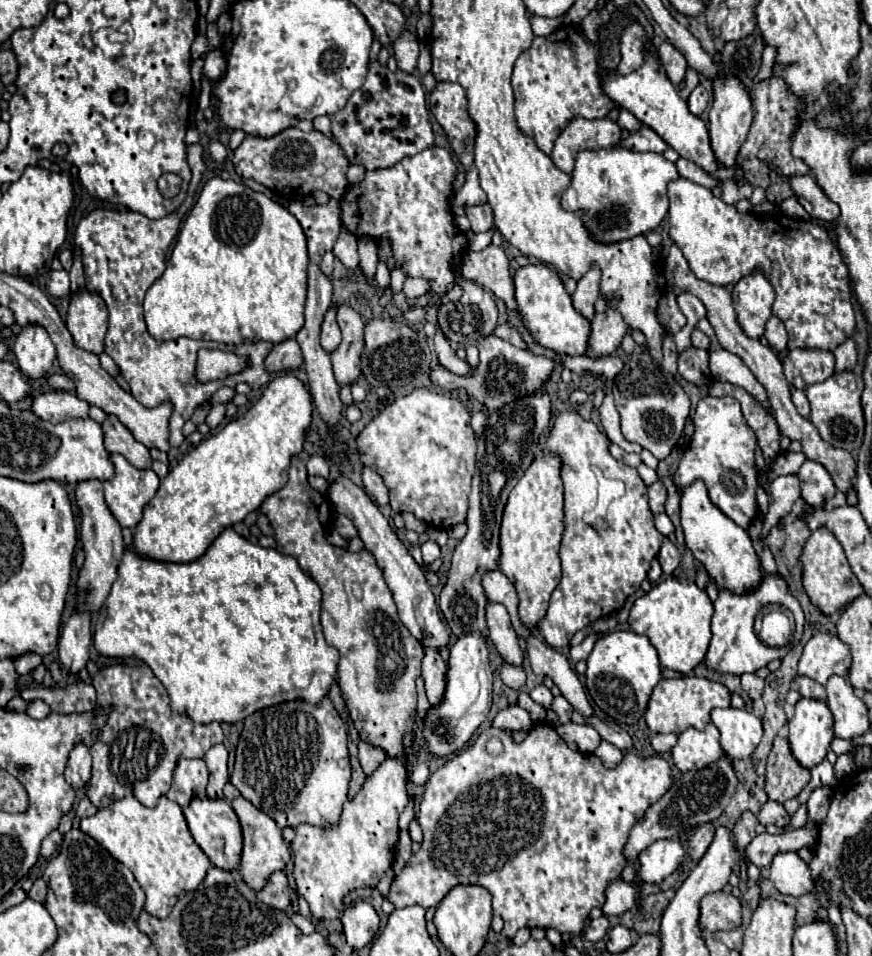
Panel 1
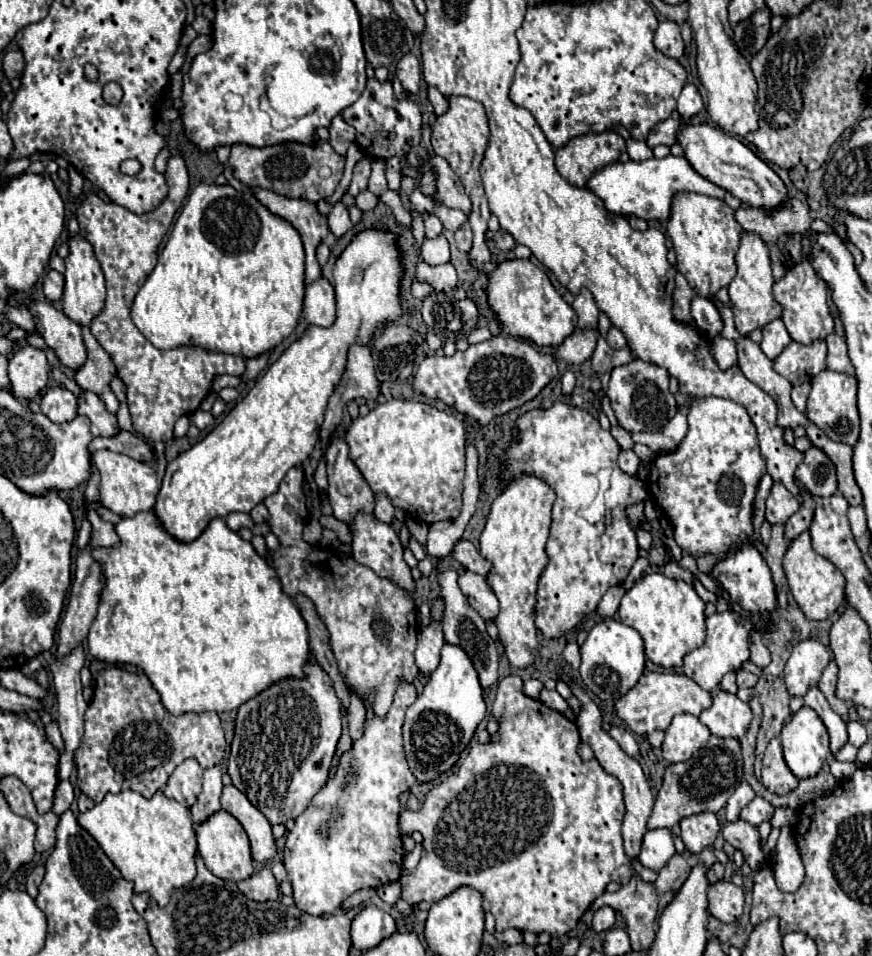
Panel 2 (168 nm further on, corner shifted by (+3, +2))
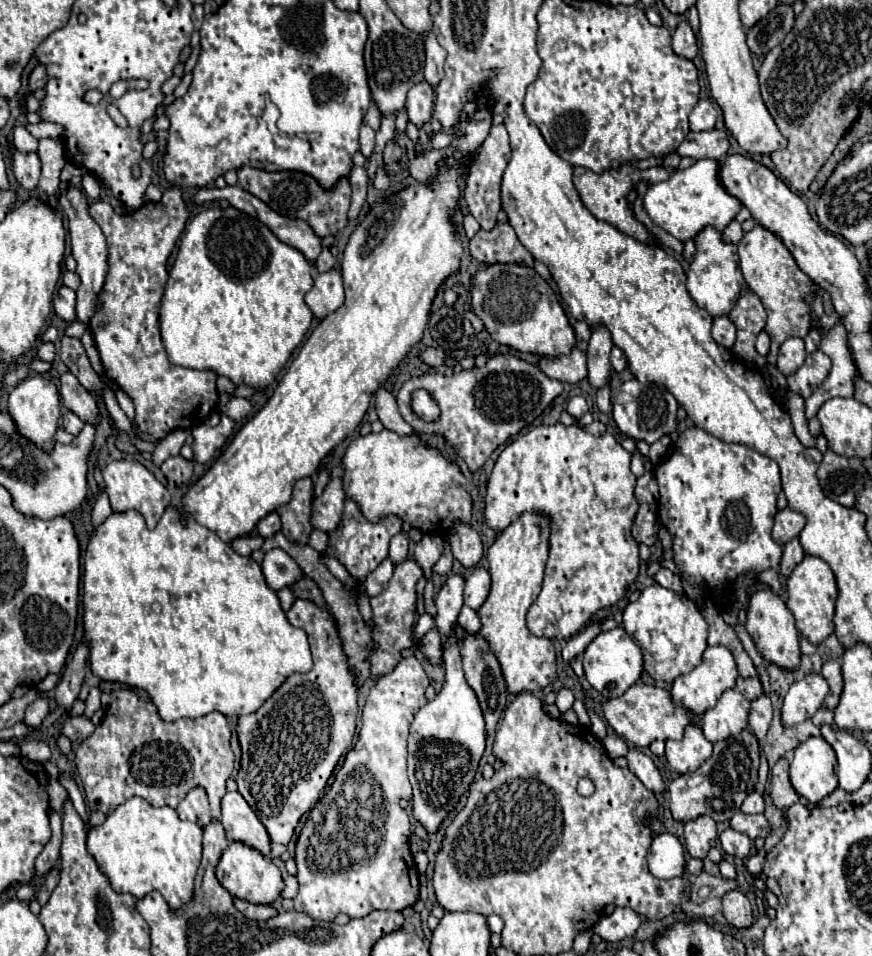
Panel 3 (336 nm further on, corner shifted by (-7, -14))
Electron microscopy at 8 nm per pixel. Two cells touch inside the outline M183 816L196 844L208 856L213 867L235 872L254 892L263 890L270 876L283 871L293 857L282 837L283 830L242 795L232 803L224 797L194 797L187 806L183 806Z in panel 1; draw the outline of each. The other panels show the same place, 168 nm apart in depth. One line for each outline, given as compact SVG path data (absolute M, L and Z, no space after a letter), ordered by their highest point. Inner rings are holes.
M194 797L187 806L183 806L188 829L196 844L202 848L210 859L213 867L227 871L236 871L239 868L240 855L243 847L242 829L240 821L232 809L232 805L225 798Z
M242 795L232 800L232 809L236 813L242 829L243 847L240 855L239 868L235 874L242 879L254 892L260 892L268 884L270 876L274 872L283 871L293 857L291 849L282 837L282 829L278 828L276 822L262 810L254 807L249 800Z

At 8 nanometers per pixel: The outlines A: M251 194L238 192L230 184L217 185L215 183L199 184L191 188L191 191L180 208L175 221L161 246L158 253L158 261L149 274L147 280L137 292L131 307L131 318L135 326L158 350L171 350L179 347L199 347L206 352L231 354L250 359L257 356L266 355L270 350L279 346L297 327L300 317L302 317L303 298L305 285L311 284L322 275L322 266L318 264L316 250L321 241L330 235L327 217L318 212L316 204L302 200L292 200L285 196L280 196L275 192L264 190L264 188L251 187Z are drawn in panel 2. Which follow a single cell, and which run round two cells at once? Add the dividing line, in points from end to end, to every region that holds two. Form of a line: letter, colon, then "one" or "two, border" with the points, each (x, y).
A: two, border (250, 194), (272, 213), (282, 217), (298, 234), (304, 250), (306, 283)

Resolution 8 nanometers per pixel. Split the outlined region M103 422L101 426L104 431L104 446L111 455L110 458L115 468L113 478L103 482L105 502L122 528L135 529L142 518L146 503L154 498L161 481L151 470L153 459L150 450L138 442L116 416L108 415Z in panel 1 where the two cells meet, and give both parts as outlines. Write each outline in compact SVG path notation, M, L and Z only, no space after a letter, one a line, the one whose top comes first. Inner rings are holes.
M108 415L103 422L104 446L110 455L121 454L139 470L151 469L153 459L150 450L138 442L116 416Z
M112 454L110 458L115 468L115 475L103 482L105 502L122 528L135 529L142 518L146 503L154 498L161 481L153 470L139 470L139 468L132 466L121 454Z

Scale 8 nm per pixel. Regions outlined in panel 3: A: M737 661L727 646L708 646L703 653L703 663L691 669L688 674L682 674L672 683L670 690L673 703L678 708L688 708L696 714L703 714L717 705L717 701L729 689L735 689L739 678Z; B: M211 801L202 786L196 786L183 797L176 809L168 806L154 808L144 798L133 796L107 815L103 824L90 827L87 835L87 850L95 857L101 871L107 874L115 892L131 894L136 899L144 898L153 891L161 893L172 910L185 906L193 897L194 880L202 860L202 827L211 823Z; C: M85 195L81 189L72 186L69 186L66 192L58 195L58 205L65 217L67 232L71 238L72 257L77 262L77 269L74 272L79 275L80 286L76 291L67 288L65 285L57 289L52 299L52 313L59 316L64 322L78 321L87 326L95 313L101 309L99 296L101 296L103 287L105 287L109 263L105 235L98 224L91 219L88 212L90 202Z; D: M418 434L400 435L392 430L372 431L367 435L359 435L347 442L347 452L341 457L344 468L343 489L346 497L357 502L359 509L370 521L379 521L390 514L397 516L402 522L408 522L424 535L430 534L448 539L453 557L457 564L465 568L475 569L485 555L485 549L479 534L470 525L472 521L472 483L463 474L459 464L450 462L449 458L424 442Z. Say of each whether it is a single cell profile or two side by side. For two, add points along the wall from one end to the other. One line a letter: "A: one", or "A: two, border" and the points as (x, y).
A: one
B: two, border (176, 809), (176, 814), (181, 819), (194, 821), (201, 827)
C: two, border (76, 291), (75, 306), (76, 320)
D: two, border (469, 525), (467, 523), (458, 523), (446, 537)

